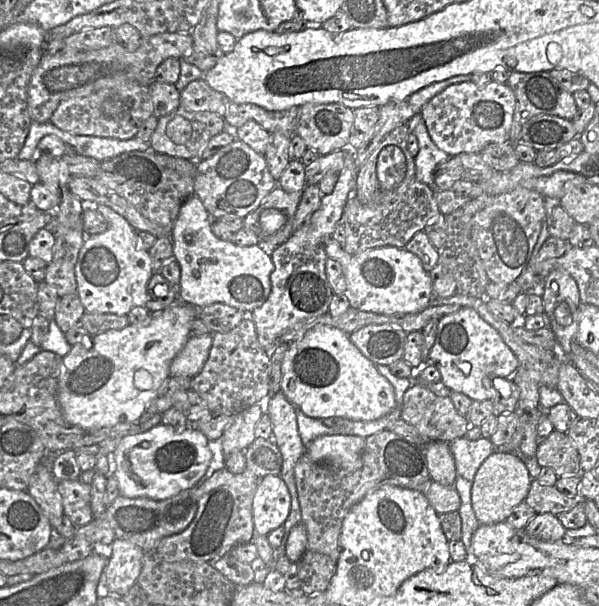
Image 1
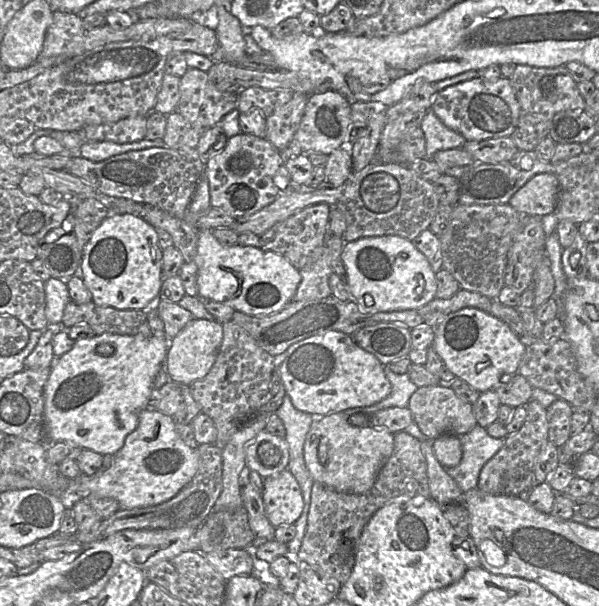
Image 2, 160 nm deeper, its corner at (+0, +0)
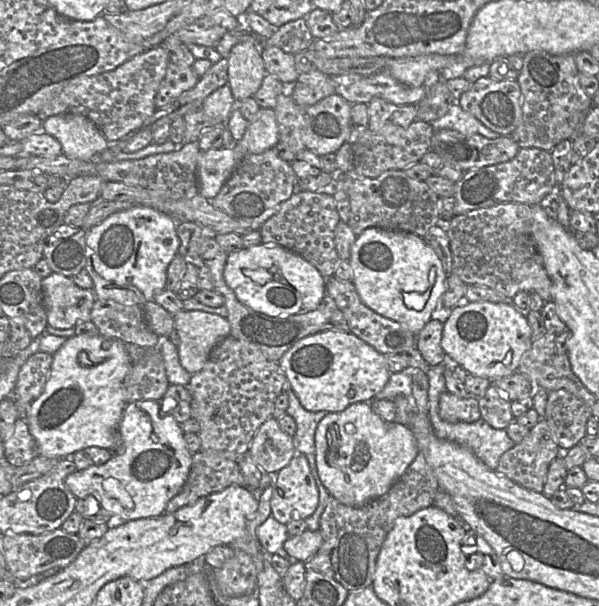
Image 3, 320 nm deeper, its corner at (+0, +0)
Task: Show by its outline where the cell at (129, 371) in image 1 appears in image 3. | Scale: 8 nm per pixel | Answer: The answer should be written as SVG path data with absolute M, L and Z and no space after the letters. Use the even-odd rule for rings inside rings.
M101 334L97 336L74 335L70 338L67 338L66 342L53 355L50 374L42 394L31 403L28 410L27 422L29 425L29 430L36 441L38 455L56 459L72 459L72 455L75 452L83 448L93 446L116 451L117 443L119 441L118 427L126 406L124 399L124 381L129 372L130 366L131 360L126 350L125 343L119 339L113 337L104 337Z

